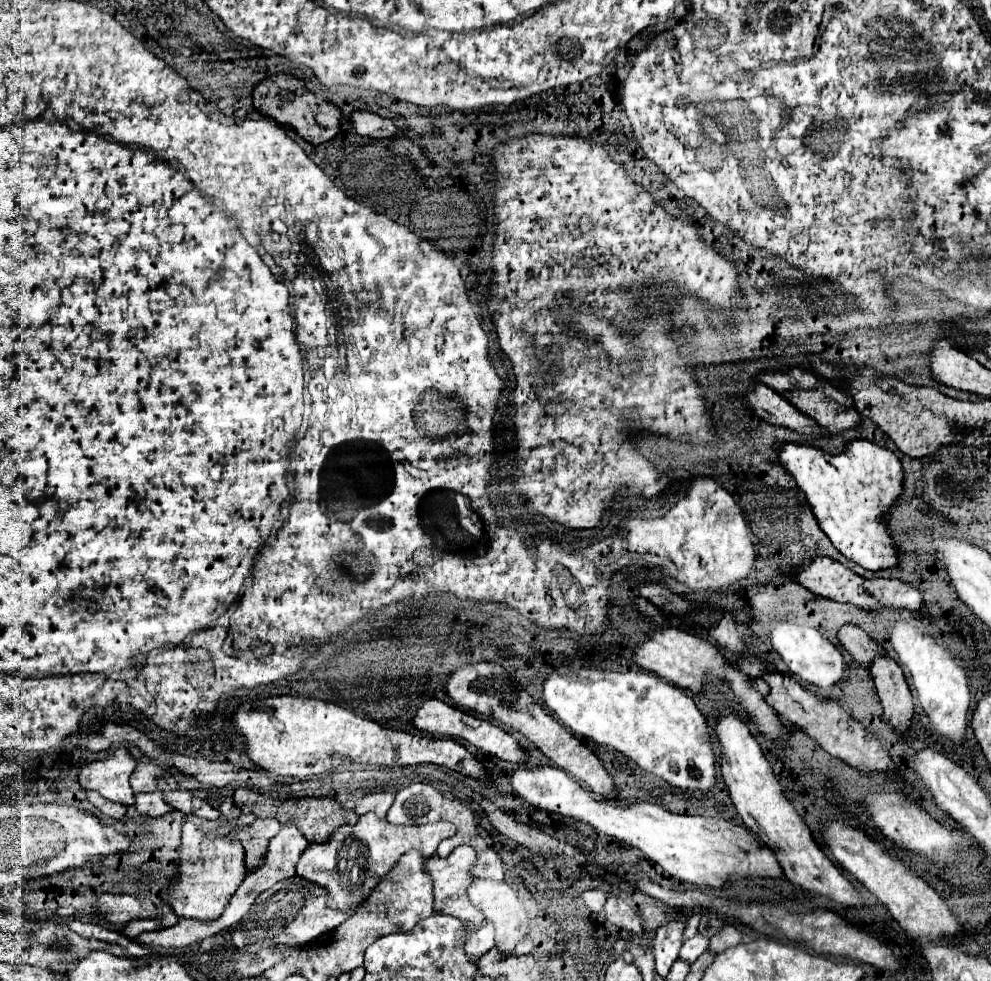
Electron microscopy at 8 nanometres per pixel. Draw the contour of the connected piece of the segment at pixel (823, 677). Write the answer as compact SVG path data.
M793 620L779 622L779 624L775 624L775 628L771 632L771 644L779 652L783 662L789 666L789 670L797 678L801 678L809 684L813 684L817 688L829 688L843 680L843 672L845 672L843 656L827 638L823 638L819 634L817 628L807 628Z

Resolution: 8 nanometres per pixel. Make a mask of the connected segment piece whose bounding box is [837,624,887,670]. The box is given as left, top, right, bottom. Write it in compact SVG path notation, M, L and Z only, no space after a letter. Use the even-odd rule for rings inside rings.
M851 624L839 628L837 638L839 638L841 646L843 646L843 648L859 662L859 666L865 668L865 670L869 670L869 666L871 666L871 662L873 662L875 656L885 656L885 654L887 654L887 652L881 648L879 642L871 640L861 628L851 626Z

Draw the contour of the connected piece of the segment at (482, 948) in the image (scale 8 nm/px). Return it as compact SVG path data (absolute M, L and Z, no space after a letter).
M487 922L481 924L481 928L477 932L473 932L471 941L467 940L464 947L465 954L467 954L467 958L471 958L471 962L477 962L485 952L489 952L495 946L493 934L495 934L495 930L493 930L493 926L487 926Z

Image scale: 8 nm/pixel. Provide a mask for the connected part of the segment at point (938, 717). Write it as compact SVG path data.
M895 622L891 630L891 646L897 652L901 664L905 664L911 672L913 684L919 694L919 702L925 714L931 720L931 726L945 738L949 738L955 746L965 742L967 712L969 712L969 692L967 692L967 678L953 656L939 646L931 636L923 636L917 628L909 626L907 622Z

